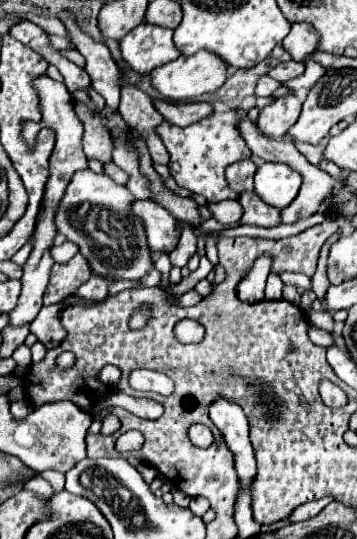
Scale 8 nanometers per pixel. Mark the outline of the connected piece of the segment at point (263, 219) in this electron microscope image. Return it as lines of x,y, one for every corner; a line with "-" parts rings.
243,192
239,196
239,204
243,206
243,216
239,224
253,224
253,226
263,226
263,228
273,228
281,224
281,216
277,208
271,208
255,196
255,192

